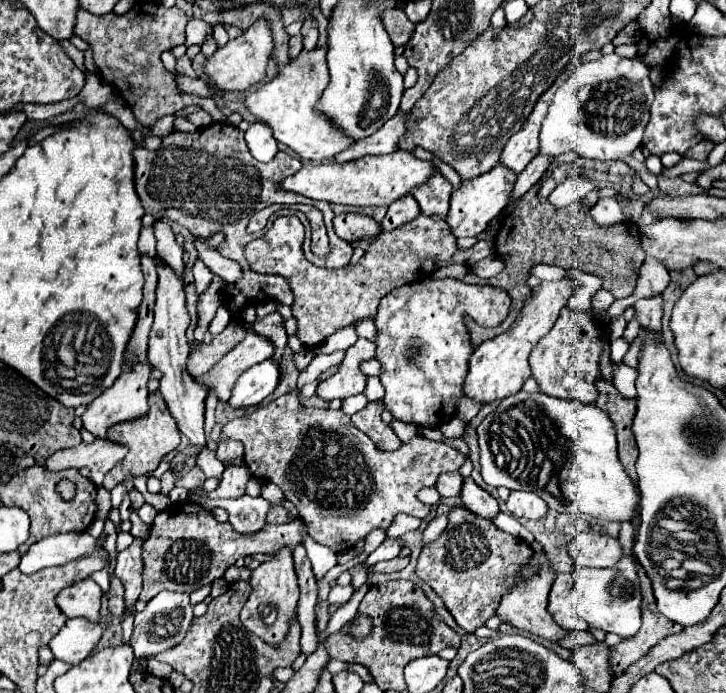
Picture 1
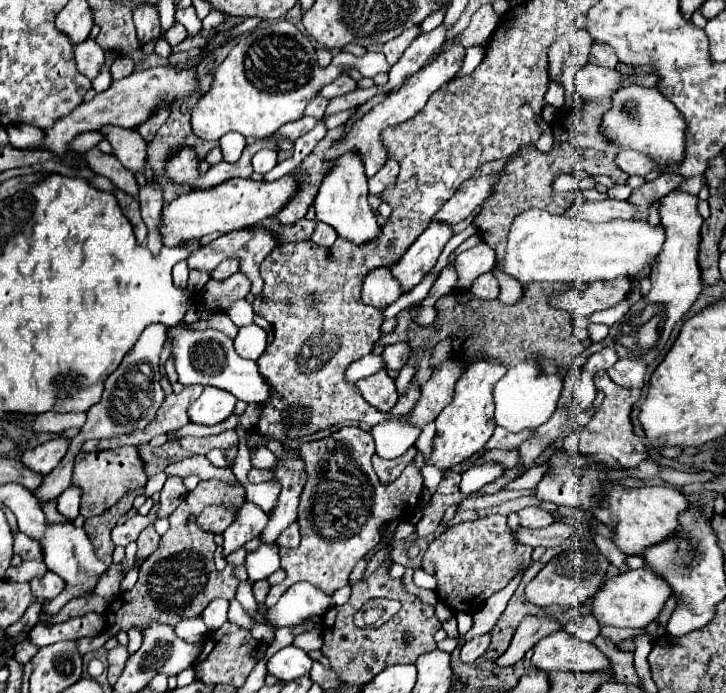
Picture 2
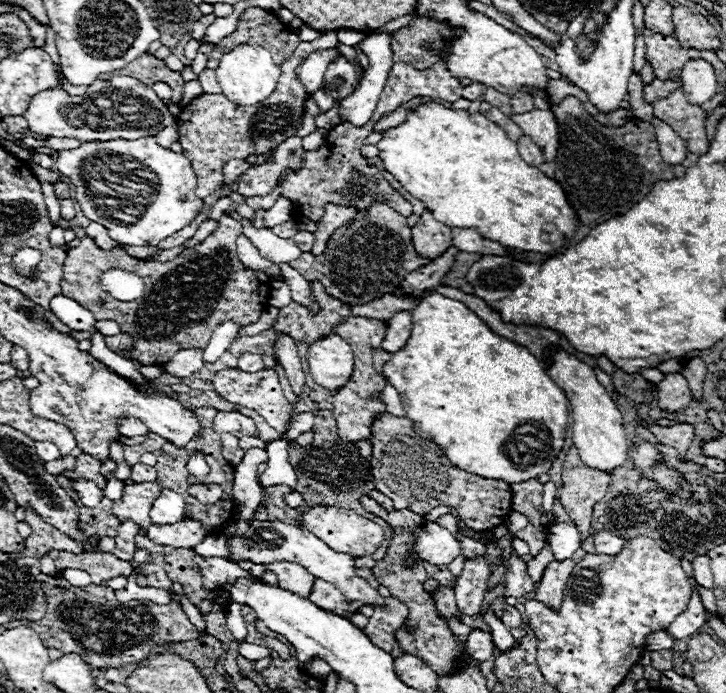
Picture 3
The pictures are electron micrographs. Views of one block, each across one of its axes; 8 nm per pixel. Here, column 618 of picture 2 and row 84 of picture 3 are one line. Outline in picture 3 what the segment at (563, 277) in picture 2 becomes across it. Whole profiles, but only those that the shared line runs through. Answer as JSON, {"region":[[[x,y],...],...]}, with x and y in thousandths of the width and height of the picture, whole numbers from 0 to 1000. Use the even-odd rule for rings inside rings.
{"region":[[[331,63],[306,81],[303,95],[298,98],[298,110],[306,124],[306,136],[317,147],[328,153],[347,153],[347,150],[361,147],[377,133],[383,110],[386,110],[386,95],[375,89],[375,81],[366,69],[353,66],[353,63]]]}

